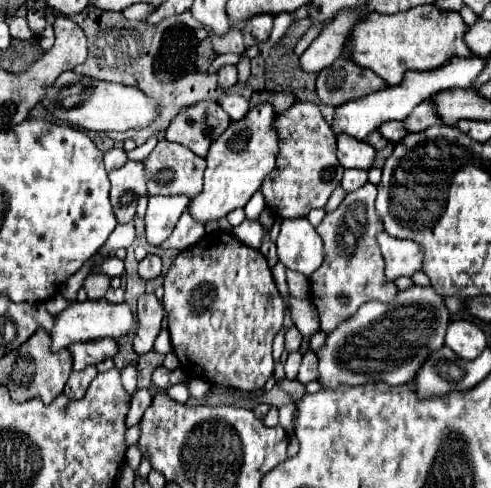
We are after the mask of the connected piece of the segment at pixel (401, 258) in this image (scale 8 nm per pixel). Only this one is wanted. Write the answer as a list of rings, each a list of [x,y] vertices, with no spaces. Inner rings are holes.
[[[387,232],[377,234],[377,244],[381,246],[385,258],[385,276],[395,280],[399,276],[413,276],[421,270],[421,246],[413,240],[399,240]]]

